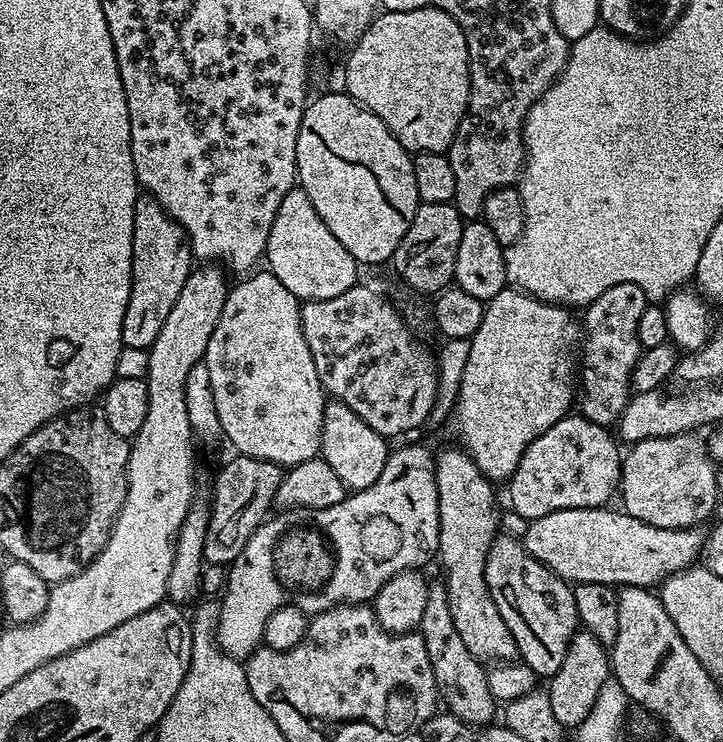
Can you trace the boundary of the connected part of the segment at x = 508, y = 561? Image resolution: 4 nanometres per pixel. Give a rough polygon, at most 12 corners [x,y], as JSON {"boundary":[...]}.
{"boundary":[[497,535],[486,586],[529,672],[551,678],[578,631],[573,585]]}

